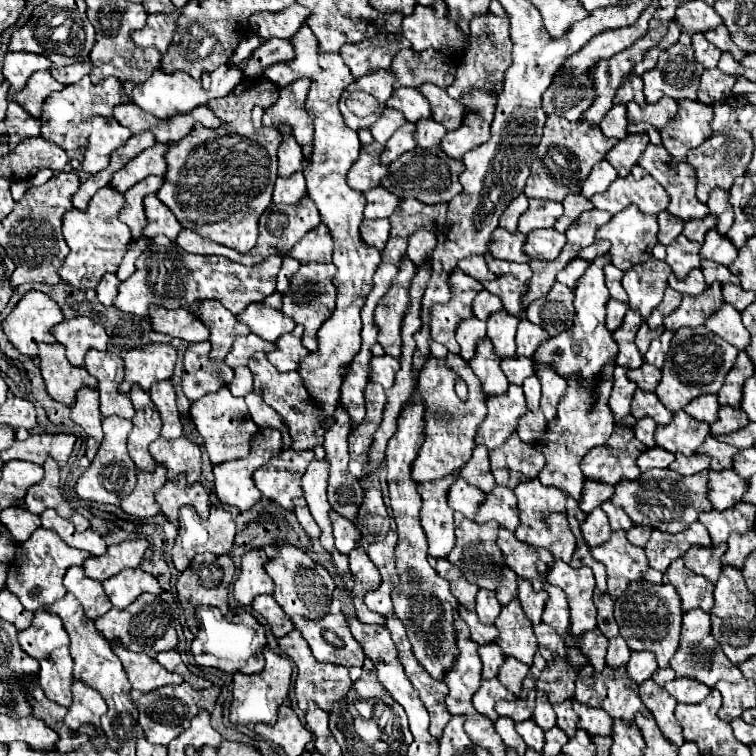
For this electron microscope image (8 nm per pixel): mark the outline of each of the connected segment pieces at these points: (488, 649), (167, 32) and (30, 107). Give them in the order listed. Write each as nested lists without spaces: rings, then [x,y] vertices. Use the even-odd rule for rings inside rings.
[[[484,644],[478,648],[480,650],[480,658],[482,658],[482,664],[484,664],[484,670],[482,670],[482,678],[484,680],[490,680],[494,676],[498,676],[498,670],[504,662],[504,654],[502,650],[498,648],[498,644]]]
[[[180,10],[172,14],[150,14],[146,26],[142,30],[132,32],[134,44],[140,48],[154,46],[160,50],[160,54],[166,54],[174,36],[178,16],[180,16]]]
[[[44,70],[44,72],[36,72],[34,76],[30,76],[26,86],[20,92],[10,94],[10,98],[14,102],[18,102],[20,106],[24,106],[34,118],[40,118],[42,116],[42,102],[52,92],[60,92],[62,88],[64,88],[64,84],[58,84],[52,78],[52,74],[48,70]]]

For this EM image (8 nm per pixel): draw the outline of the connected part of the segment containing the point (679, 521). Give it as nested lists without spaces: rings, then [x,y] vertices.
[[[654,468],[654,470],[642,472],[638,480],[618,482],[612,502],[616,506],[622,506],[634,524],[642,524],[642,526],[650,526],[654,530],[676,534],[676,532],[682,532],[684,528],[688,528],[692,522],[696,522],[702,512],[714,510],[714,506],[710,504],[710,498],[706,498],[708,474],[710,474],[710,470],[706,470],[702,474],[698,472],[698,476],[680,476],[678,472],[674,472],[670,468],[666,468],[666,470]]]

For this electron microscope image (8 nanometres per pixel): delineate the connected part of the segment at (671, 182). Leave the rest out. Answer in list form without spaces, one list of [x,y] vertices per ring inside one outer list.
[[[648,146],[642,154],[640,166],[646,168],[652,178],[668,192],[668,214],[682,220],[708,216],[708,206],[696,198],[694,170],[686,162],[674,160],[662,146]]]

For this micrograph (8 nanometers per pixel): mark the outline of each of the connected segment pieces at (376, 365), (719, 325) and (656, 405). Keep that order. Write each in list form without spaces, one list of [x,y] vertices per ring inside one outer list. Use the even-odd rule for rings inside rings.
[[[374,356],[370,364],[372,364],[370,380],[382,384],[384,388],[390,388],[394,384],[394,376],[396,376],[396,372],[400,368],[400,362],[396,358],[392,358],[392,356],[380,356],[380,358]]]
[[[724,304],[716,314],[706,320],[706,328],[736,346],[738,350],[746,350],[750,344],[750,334],[746,332],[740,312],[734,310],[730,304]]]
[[[640,388],[634,392],[632,416],[634,418],[652,416],[656,420],[656,424],[668,424],[674,418],[674,414],[668,408],[664,408],[664,404],[658,400],[658,396],[654,392],[646,392]]]

